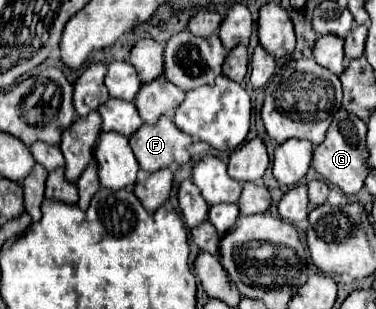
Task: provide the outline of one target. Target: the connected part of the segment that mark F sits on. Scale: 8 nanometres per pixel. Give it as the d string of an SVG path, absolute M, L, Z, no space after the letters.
M161 116L157 124L143 124L143 128L129 138L131 150L145 172L185 164L189 160L187 146L191 142L191 136L183 134L169 116Z

